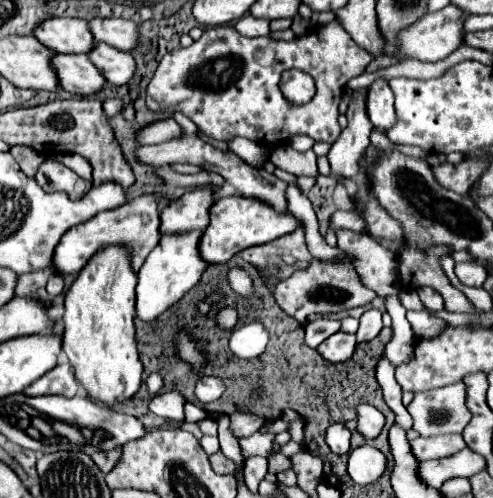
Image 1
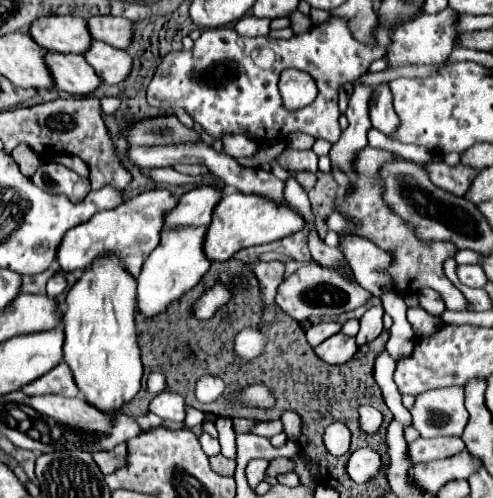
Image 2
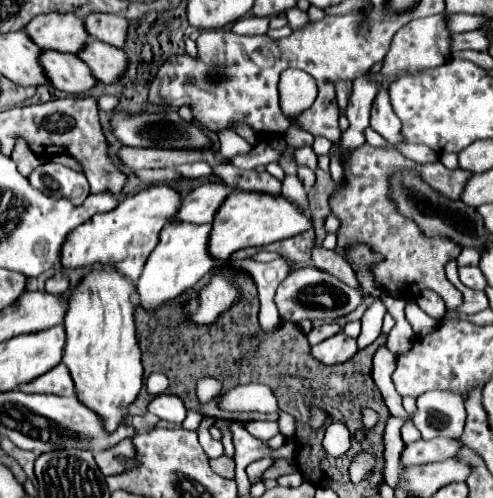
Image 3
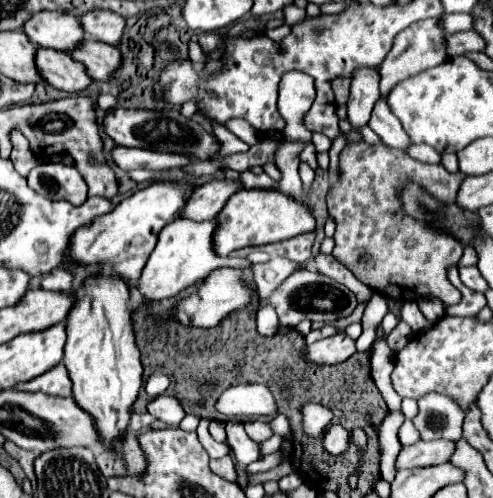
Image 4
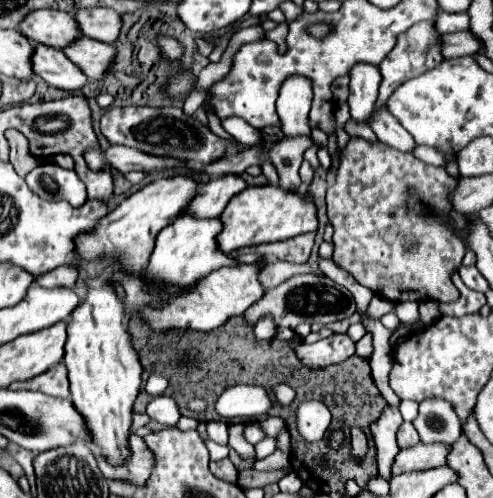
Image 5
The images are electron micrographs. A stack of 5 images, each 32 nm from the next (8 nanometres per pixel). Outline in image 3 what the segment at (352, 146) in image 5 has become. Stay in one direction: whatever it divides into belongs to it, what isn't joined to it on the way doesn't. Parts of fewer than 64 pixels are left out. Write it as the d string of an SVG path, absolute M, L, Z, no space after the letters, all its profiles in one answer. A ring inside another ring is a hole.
M364 144L362 148L350 152L350 156L344 162L344 168L346 184L340 192L336 192L330 198L332 212L342 220L342 228L336 232L338 234L336 252L340 252L346 258L348 244L356 240L366 242L386 258L382 264L374 268L374 274L388 292L408 300L410 296L418 296L420 290L430 288L436 294L440 294L448 310L460 308L464 298L460 290L456 290L444 274L444 264L460 254L460 246L452 244L450 240L426 240L426 236L420 236L420 228L416 228L416 224L412 224L410 220L404 220L404 216L400 216L396 212L396 206L388 200L388 176L396 168L416 168L428 180L428 184L432 184L432 188L444 192L444 196L460 198L460 194L464 192L464 184L472 178L472 172L460 166L456 170L450 170L442 162L416 164L404 158L398 150L372 148L370 144Z

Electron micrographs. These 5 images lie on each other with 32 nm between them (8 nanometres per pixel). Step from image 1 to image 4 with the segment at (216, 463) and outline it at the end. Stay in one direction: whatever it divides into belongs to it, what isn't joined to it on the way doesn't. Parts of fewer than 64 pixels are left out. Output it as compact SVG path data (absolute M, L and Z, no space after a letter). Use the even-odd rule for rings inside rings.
M224 456L224 458L218 458L218 460L210 460L210 468L214 474L234 482L236 480L236 470L234 470L234 462L230 456Z

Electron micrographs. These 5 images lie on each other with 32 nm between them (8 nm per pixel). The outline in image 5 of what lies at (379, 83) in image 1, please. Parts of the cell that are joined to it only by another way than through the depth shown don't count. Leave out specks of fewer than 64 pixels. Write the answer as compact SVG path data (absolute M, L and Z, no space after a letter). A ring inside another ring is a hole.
M386 106L378 108L370 118L370 128L376 132L378 140L386 146L392 146L402 152L410 152L414 148L412 136L402 128L402 124L388 112Z

